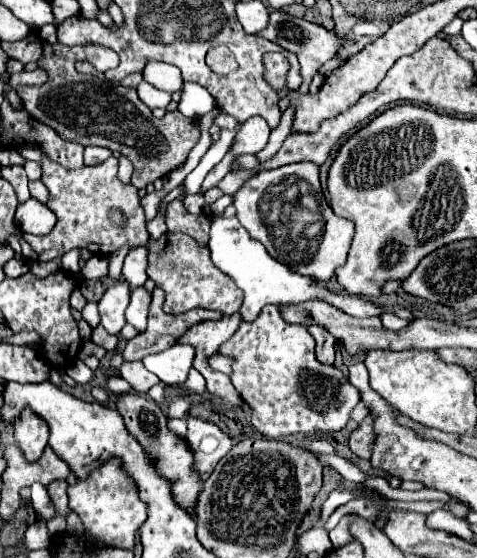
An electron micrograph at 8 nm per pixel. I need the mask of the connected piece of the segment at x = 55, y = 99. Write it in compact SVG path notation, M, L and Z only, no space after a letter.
M42 43L42 57L38 67L48 73L44 85L18 85L16 91L22 97L24 109L32 119L52 127L62 139L80 145L100 145L112 151L120 151L132 163L136 163L132 185L144 189L150 181L162 179L176 167L180 167L190 149L200 139L198 121L172 111L164 119L156 119L146 105L140 105L134 87L122 87L106 79L92 75L78 75L74 63L80 61L86 47L68 47L62 43Z

